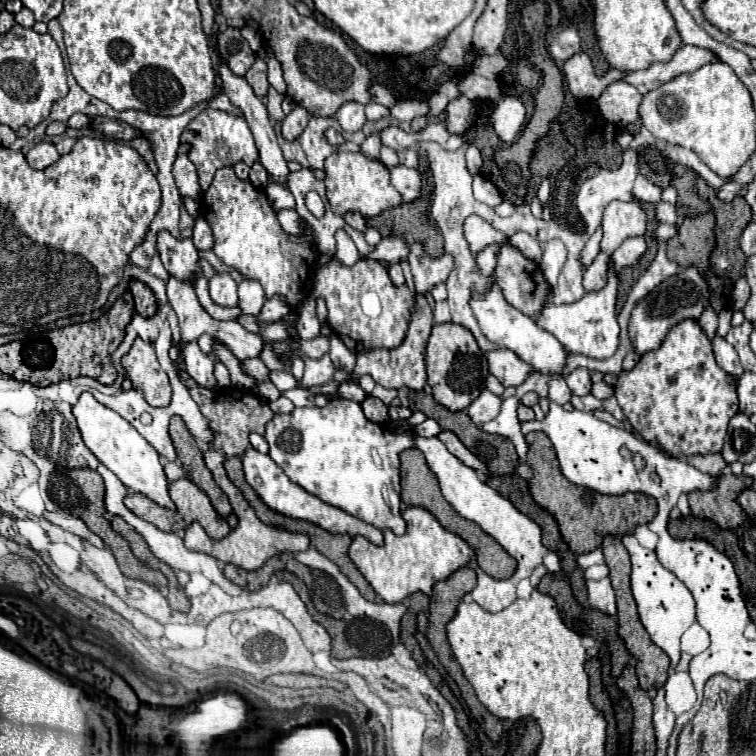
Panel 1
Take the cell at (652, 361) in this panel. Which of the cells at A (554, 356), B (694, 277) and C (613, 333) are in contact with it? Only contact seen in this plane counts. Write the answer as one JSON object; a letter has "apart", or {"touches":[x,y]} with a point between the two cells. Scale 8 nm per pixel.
{"A":"apart","B":{"touches":[667,334]},"C":"apart"}

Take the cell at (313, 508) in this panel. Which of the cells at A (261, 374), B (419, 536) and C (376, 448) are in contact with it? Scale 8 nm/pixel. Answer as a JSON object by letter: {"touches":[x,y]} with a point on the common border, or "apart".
{"A":"apart","B":{"touches":[369,540]},"C":{"touches":[319,497]}}

